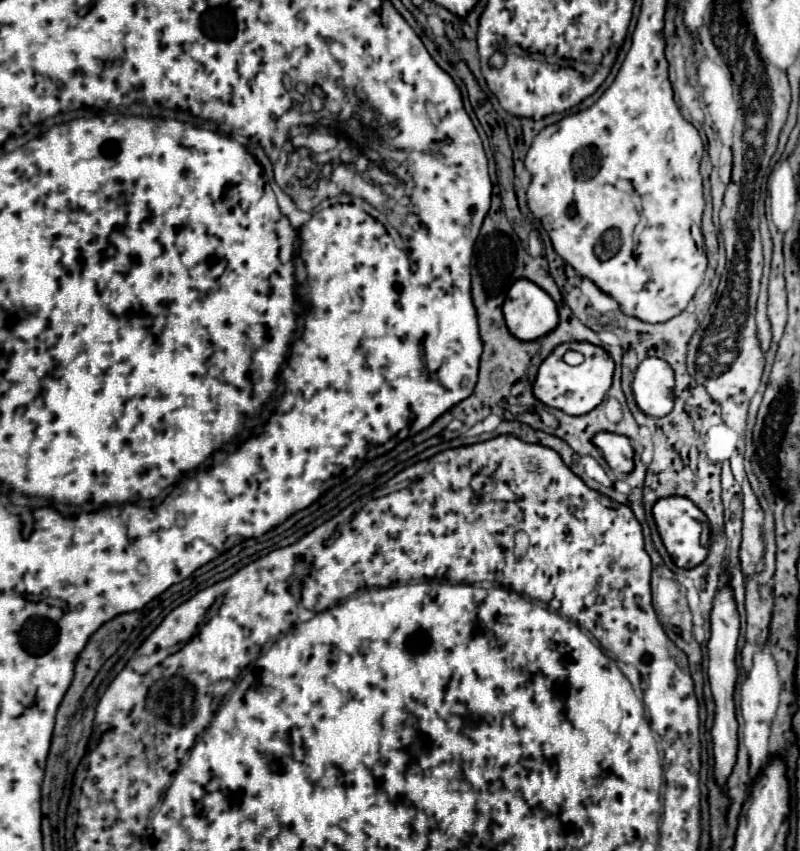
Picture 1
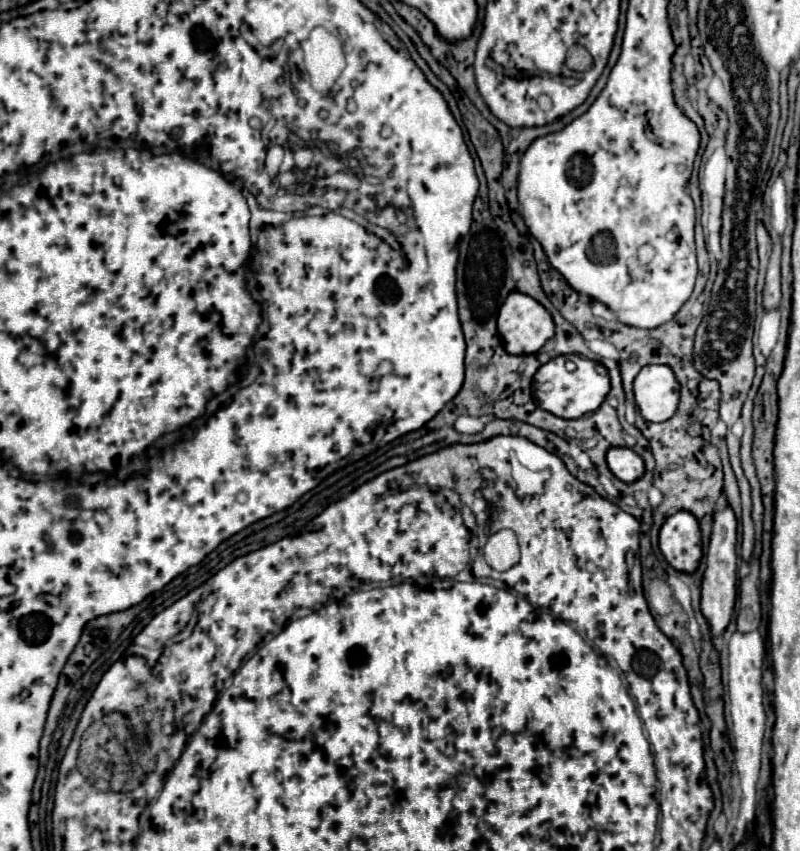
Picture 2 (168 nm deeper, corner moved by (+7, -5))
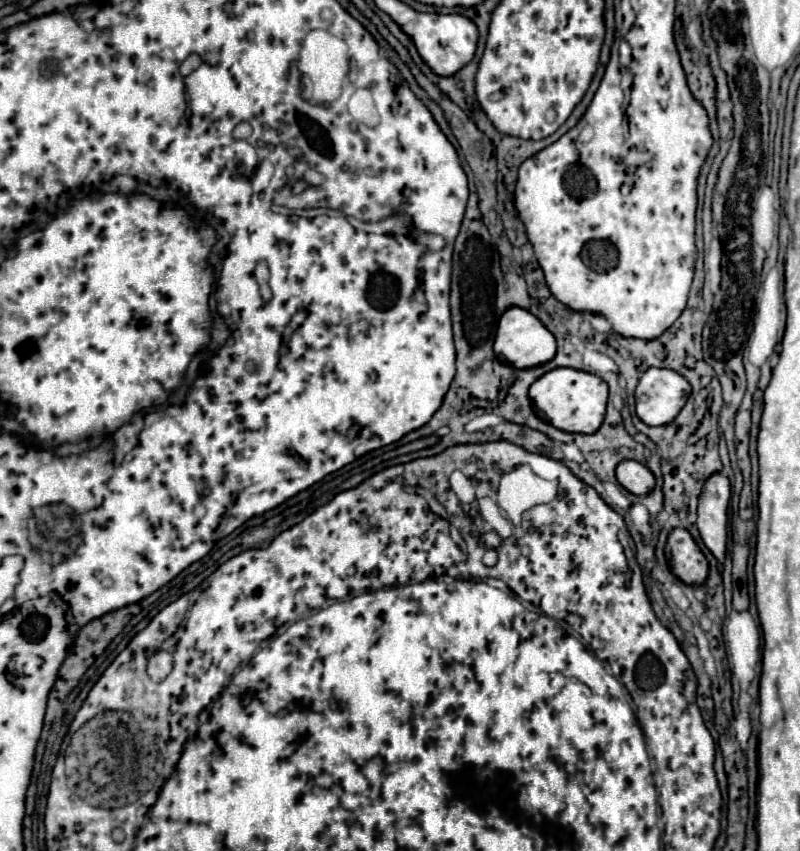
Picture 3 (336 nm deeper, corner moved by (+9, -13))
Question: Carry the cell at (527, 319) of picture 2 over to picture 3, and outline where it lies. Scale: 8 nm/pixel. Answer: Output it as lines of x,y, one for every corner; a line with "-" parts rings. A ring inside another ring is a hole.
513,306
503,312
503,316
499,320
497,336
495,336
495,354
501,362
507,362
515,368
531,368
531,366
549,362
555,356
555,350
557,350
555,336
529,310

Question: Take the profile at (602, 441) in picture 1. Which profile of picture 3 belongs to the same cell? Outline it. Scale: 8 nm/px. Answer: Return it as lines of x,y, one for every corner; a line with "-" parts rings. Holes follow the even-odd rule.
619,462
617,470
617,482
631,494
635,496
643,496
643,494
649,494
655,486
655,478
651,474
651,470
641,464
641,462

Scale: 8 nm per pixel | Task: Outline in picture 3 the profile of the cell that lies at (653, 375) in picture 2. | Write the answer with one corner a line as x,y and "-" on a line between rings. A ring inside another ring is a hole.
667,368
647,370
635,390
637,416
647,426
665,426
677,418
691,394
689,382

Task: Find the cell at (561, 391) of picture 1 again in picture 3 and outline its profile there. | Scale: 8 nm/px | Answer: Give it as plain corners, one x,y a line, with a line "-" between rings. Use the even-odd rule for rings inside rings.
555,368
531,384
529,396
535,414
539,414
541,420
565,432
593,434
603,422
603,414
607,406
607,384
599,376
583,370

